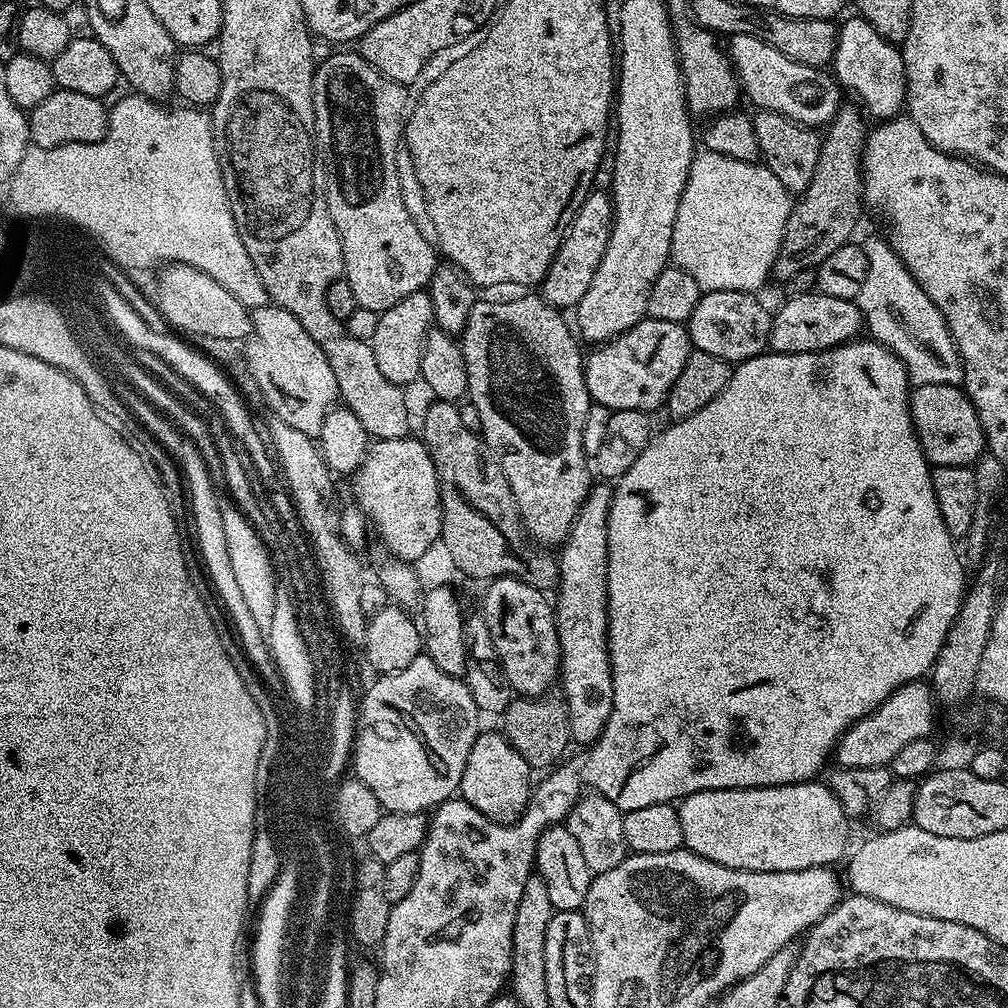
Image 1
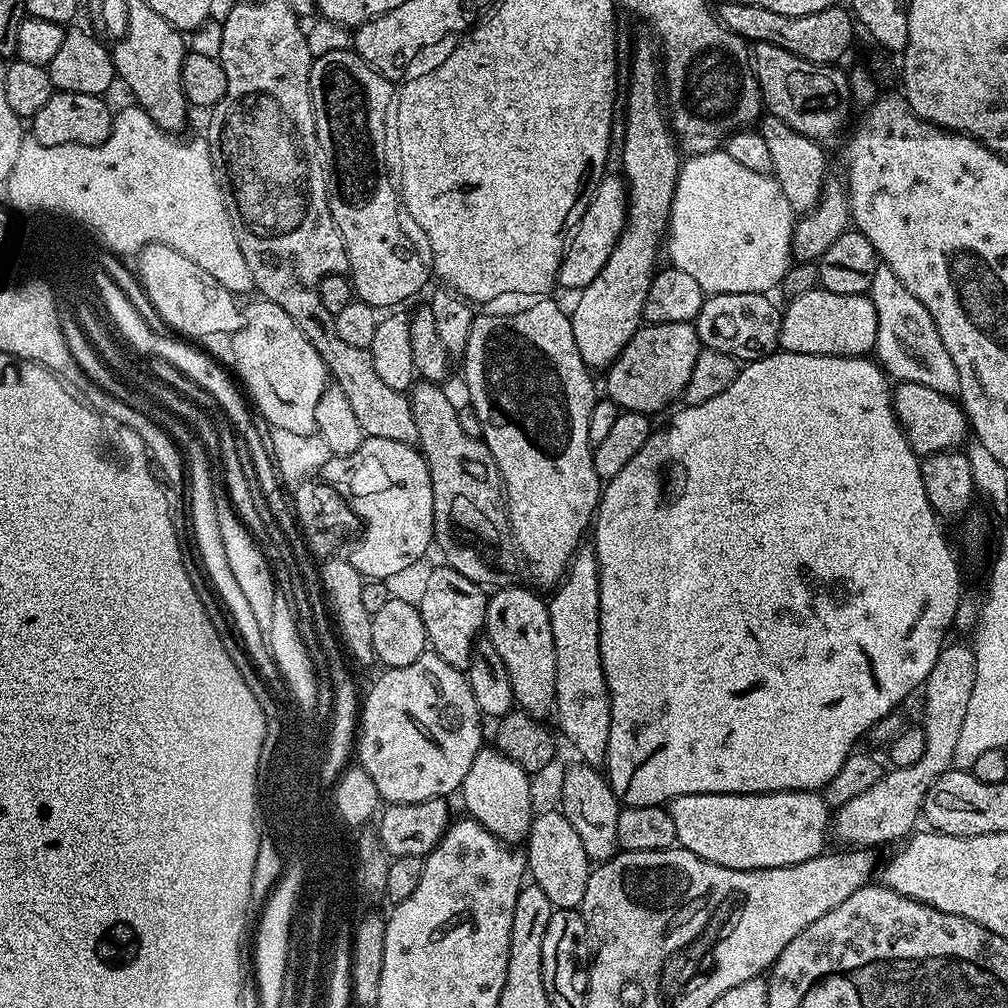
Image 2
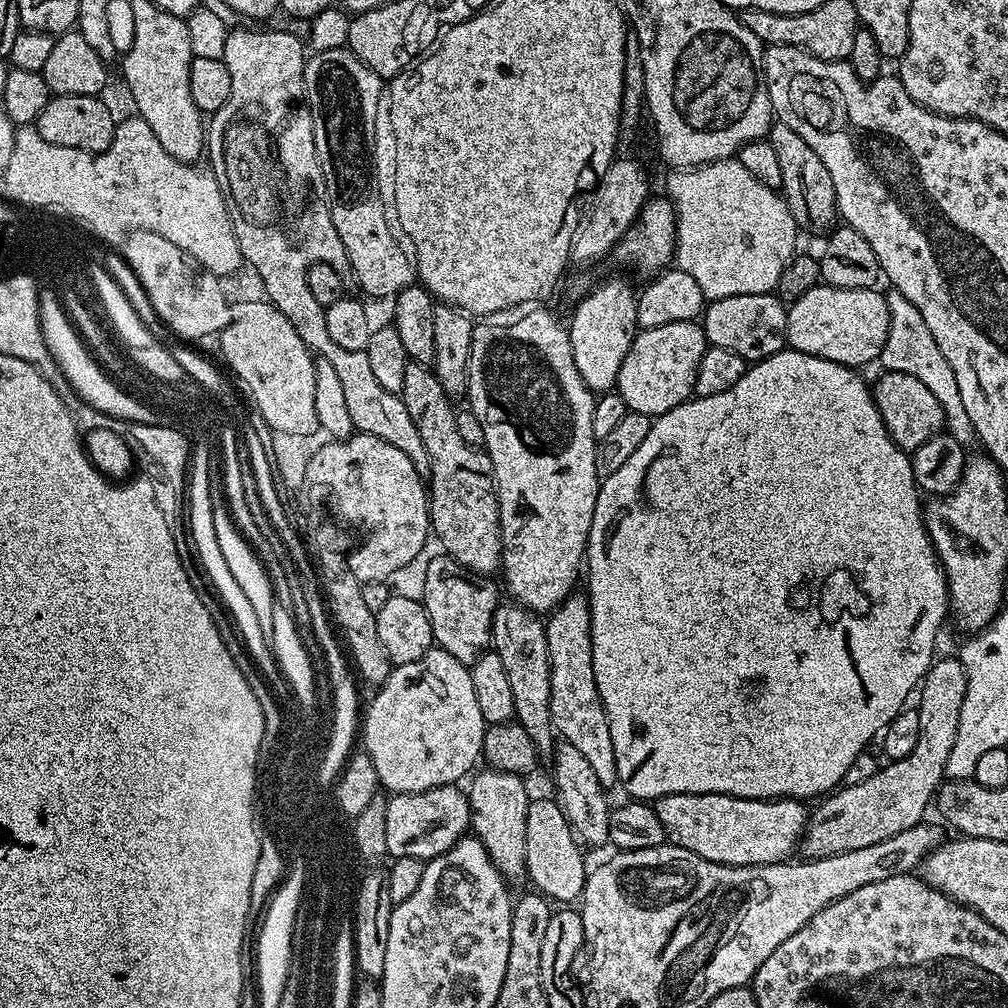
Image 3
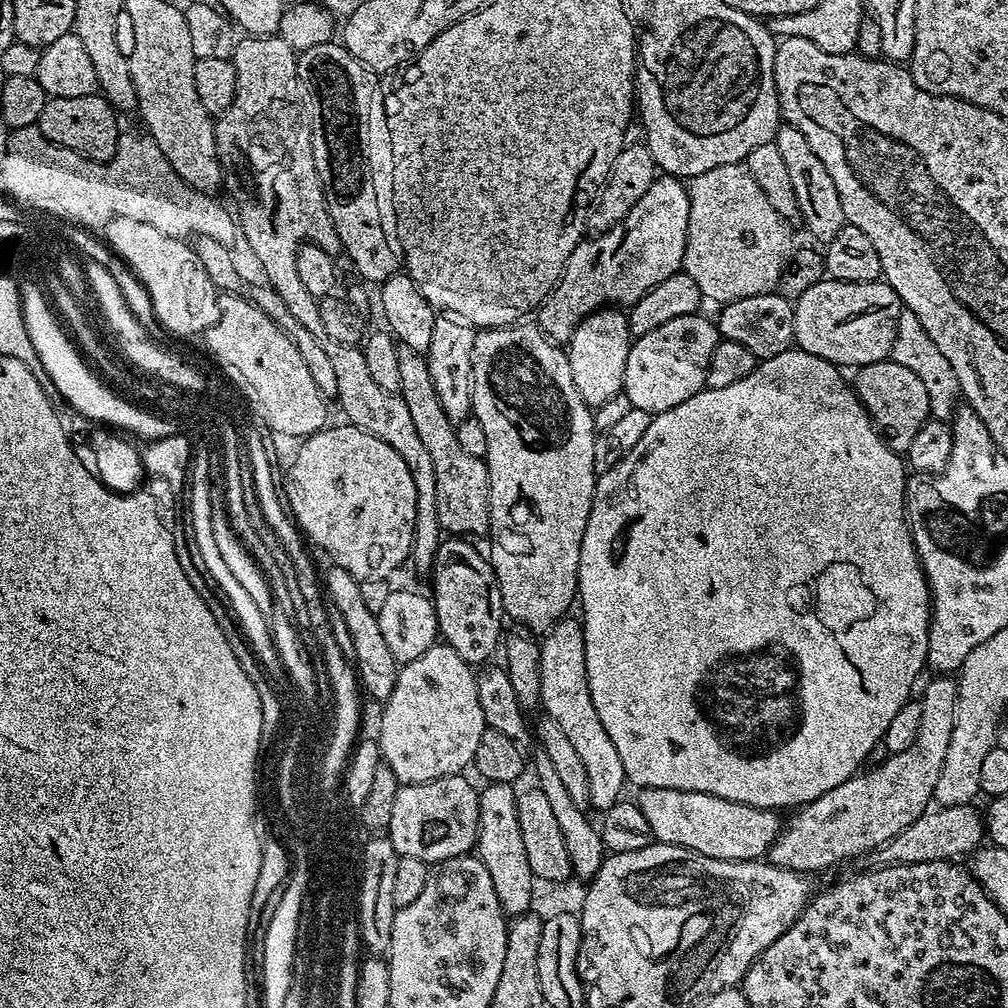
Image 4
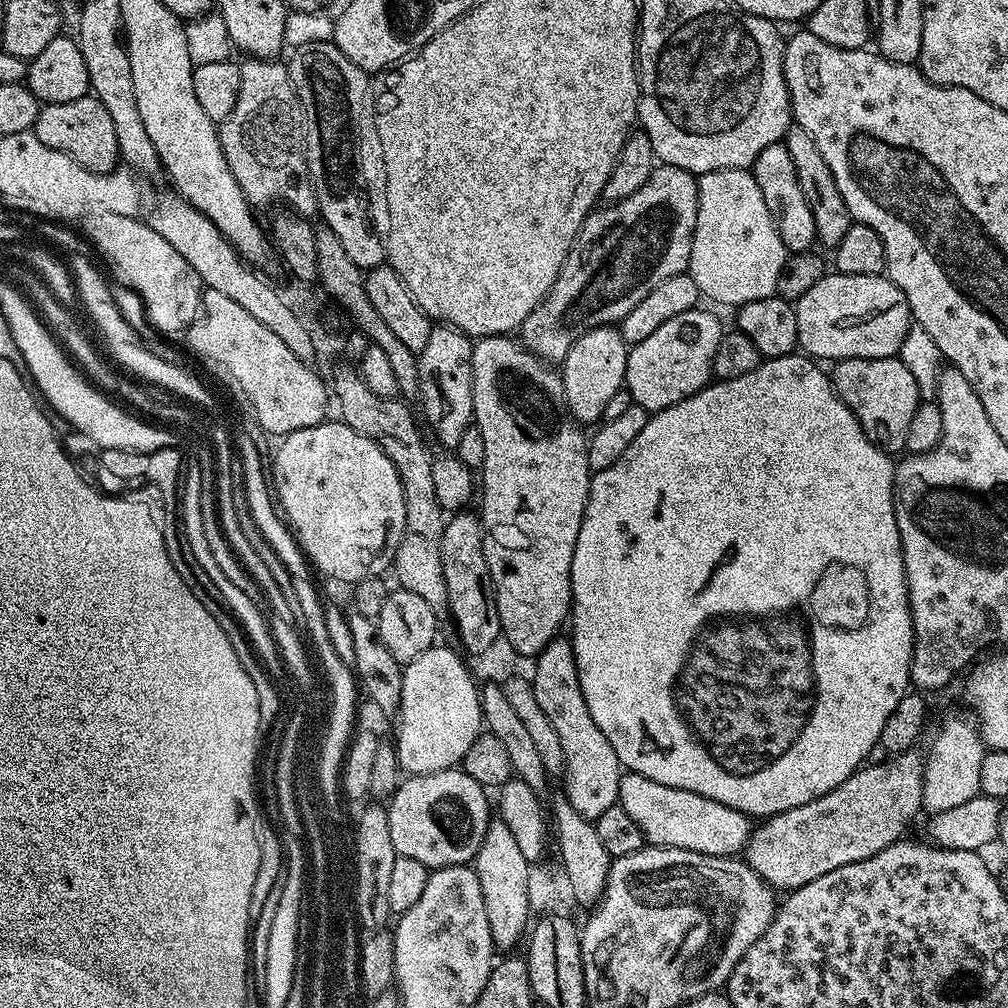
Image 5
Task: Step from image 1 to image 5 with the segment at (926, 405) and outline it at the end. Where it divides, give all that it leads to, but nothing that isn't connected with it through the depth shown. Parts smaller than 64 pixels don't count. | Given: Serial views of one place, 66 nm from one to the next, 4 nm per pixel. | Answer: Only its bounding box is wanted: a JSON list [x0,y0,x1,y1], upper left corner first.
[830,356,922,454]

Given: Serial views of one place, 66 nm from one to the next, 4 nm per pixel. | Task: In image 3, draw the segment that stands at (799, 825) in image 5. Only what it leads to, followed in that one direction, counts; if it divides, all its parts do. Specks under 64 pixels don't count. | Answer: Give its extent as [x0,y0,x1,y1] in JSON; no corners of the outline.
[802,658,966,860]

